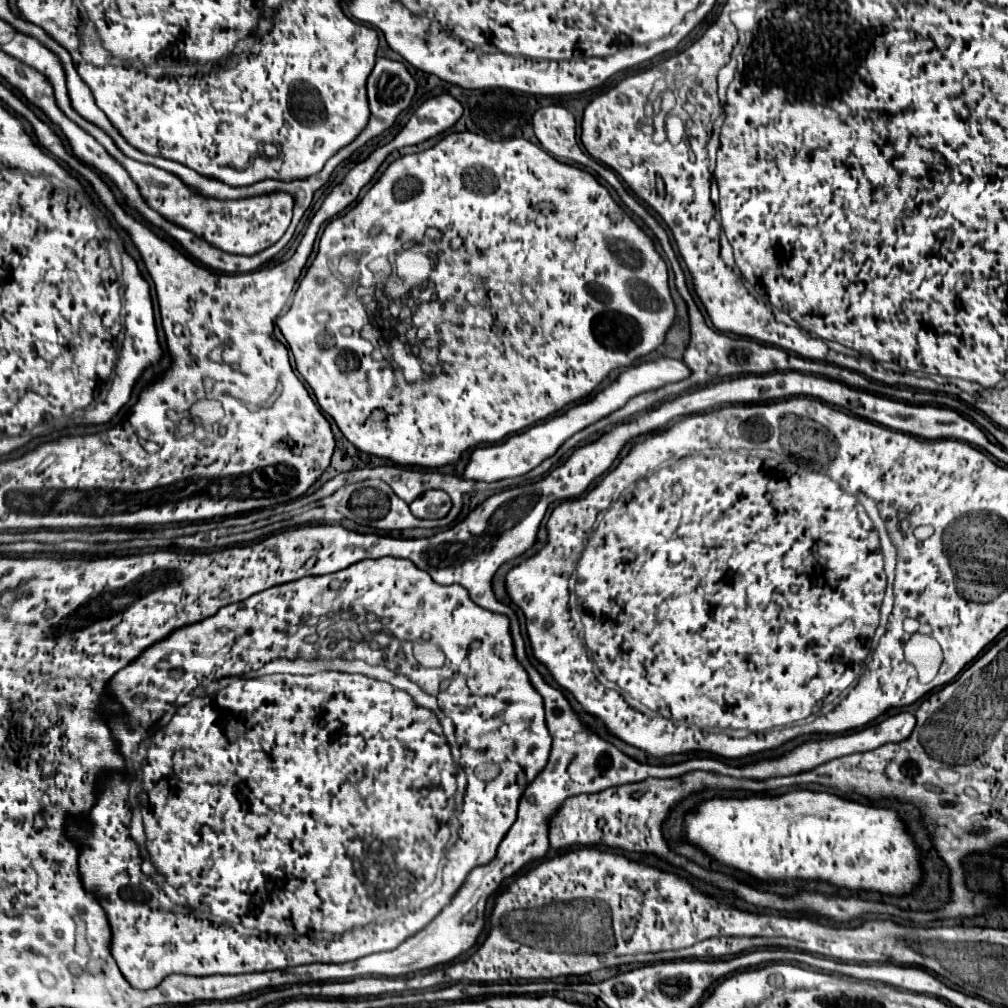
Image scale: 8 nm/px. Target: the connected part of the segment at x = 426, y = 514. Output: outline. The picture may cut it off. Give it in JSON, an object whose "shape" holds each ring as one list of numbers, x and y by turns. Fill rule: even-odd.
{"shape":[[428,490,410,504,412,514,416,518,426,518,426,520,444,518,450,508,452,508,452,500,442,490]]}

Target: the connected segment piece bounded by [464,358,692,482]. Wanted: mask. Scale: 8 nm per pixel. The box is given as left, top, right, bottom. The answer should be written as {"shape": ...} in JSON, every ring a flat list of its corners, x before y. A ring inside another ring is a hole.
{"shape":[[660,358,660,362,642,362,634,368,628,368,626,372,622,372,618,376,618,380,614,384,610,384,608,388,598,392,592,400,576,404,576,406,568,408,564,414,554,416,548,422,536,424,520,434,514,434,500,444,476,448,470,456,466,470,464,470,464,478,478,480,478,482,496,482,496,480,504,480,504,478,522,476,522,474,530,472,532,468,536,468,544,458,550,458,552,454,556,454,558,446,562,446,576,432,584,430,590,424,596,424,600,418,606,418,608,414,616,412,620,406,624,406,636,394,656,390,656,388,662,388,672,382,680,382,680,380,688,378,690,374,692,374,692,370,688,370,688,366,684,366,682,360,672,360,672,358]]}

